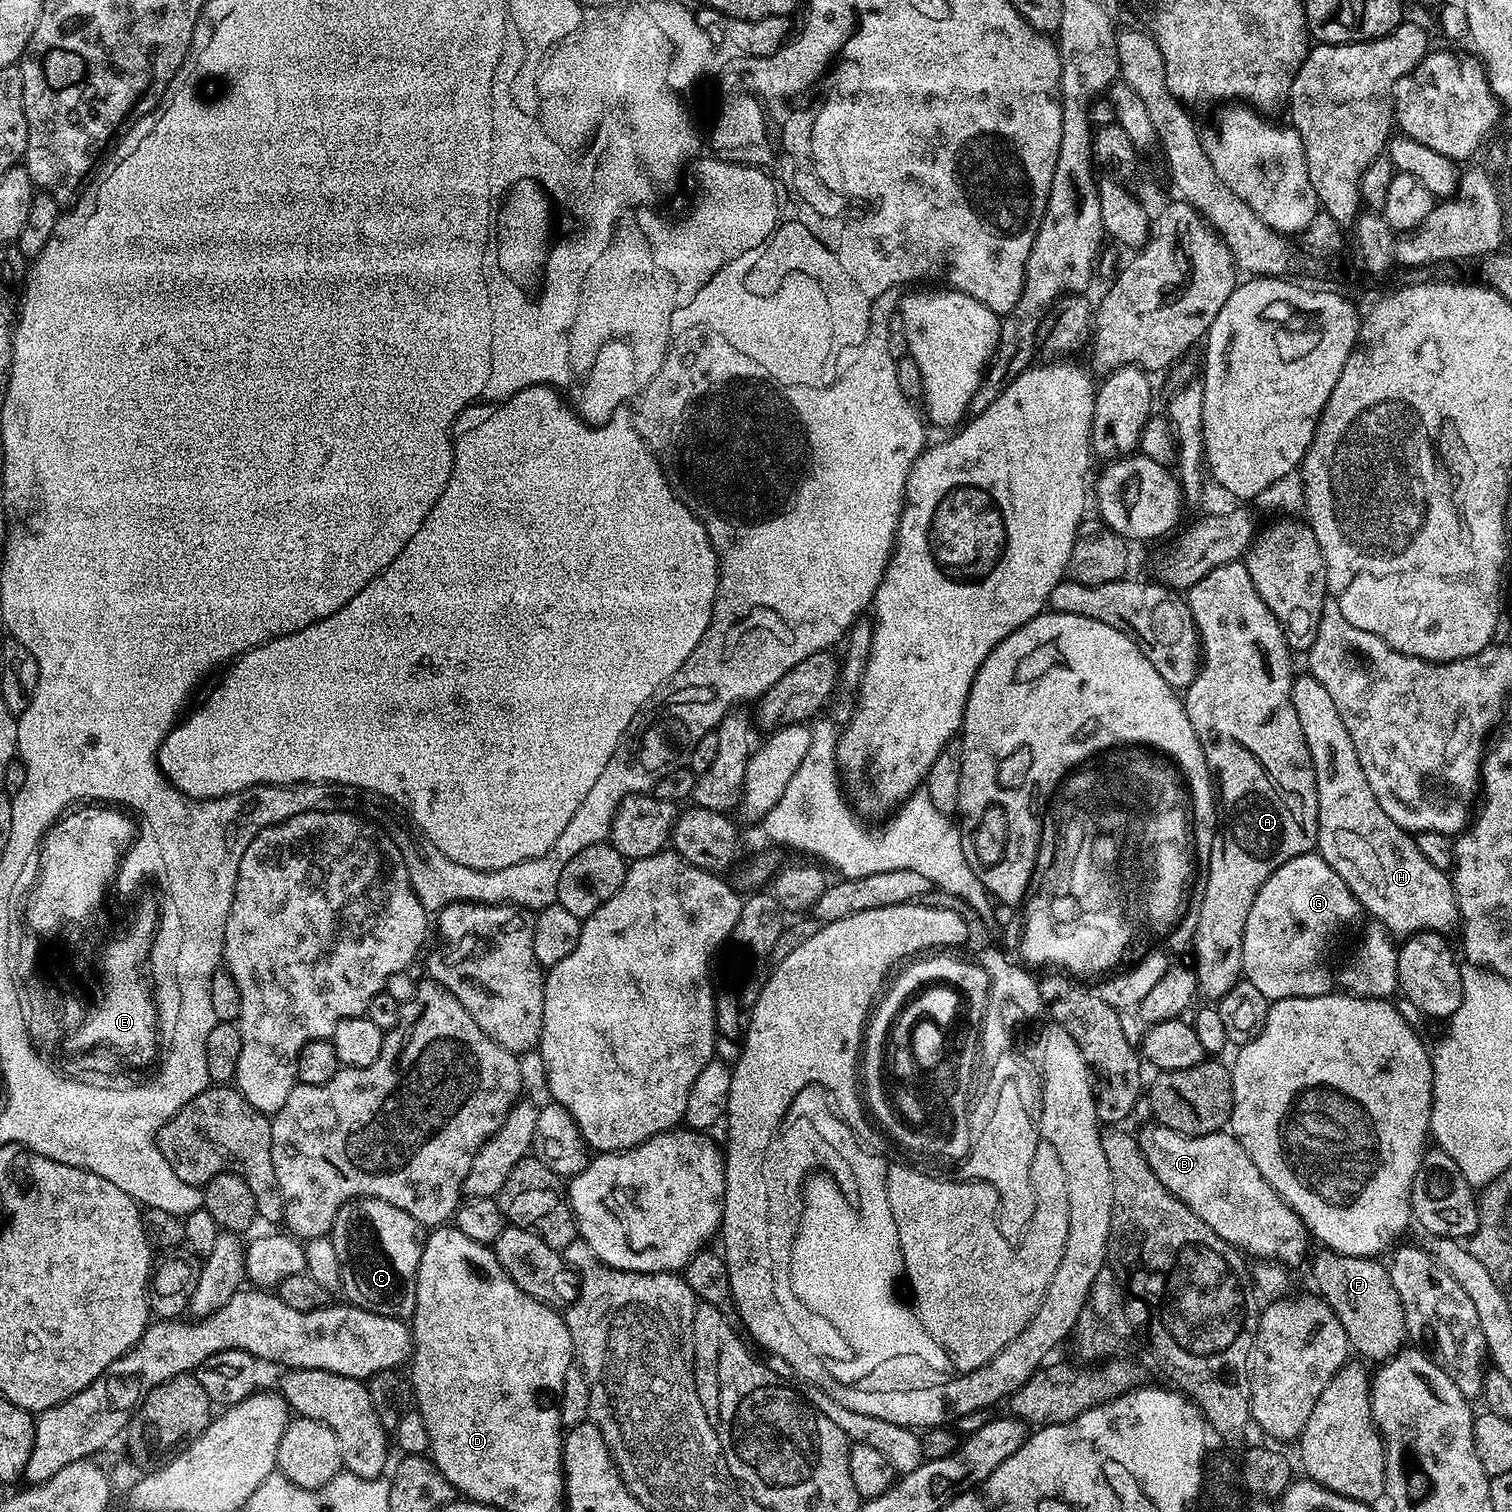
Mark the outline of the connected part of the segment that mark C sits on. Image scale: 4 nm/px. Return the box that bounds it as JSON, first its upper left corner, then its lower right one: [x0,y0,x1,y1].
[330,1196,426,1321]

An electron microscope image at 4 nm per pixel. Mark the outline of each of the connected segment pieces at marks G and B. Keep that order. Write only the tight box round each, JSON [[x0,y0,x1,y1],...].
[[1242,850,1362,1002],[1138,1123,1309,1266]]

